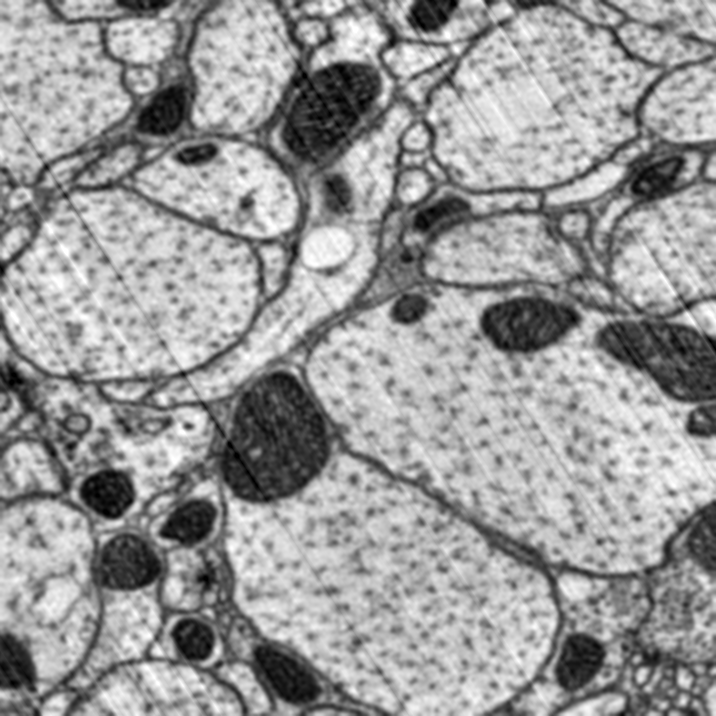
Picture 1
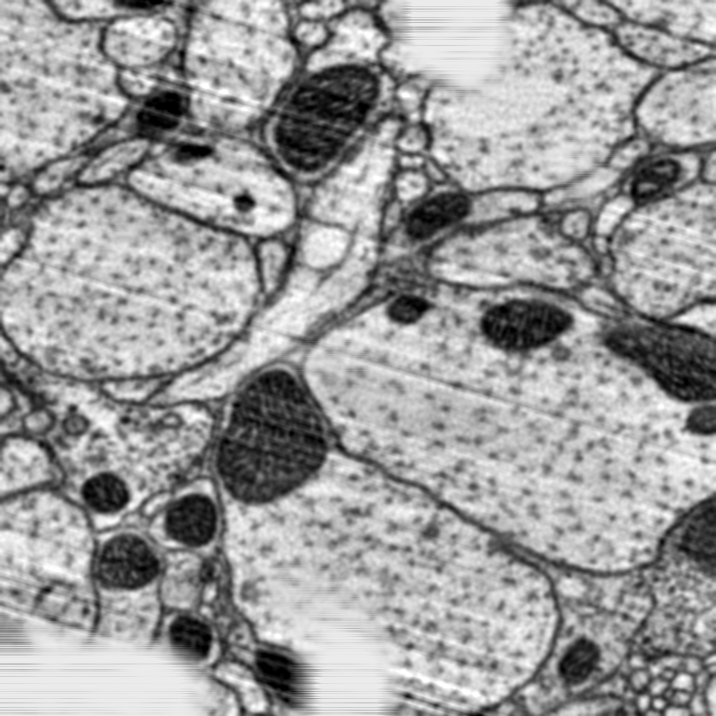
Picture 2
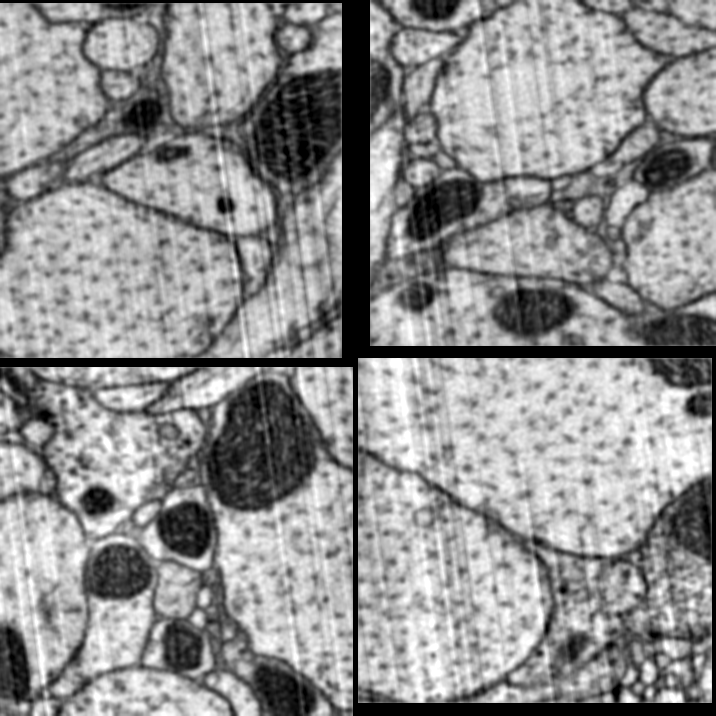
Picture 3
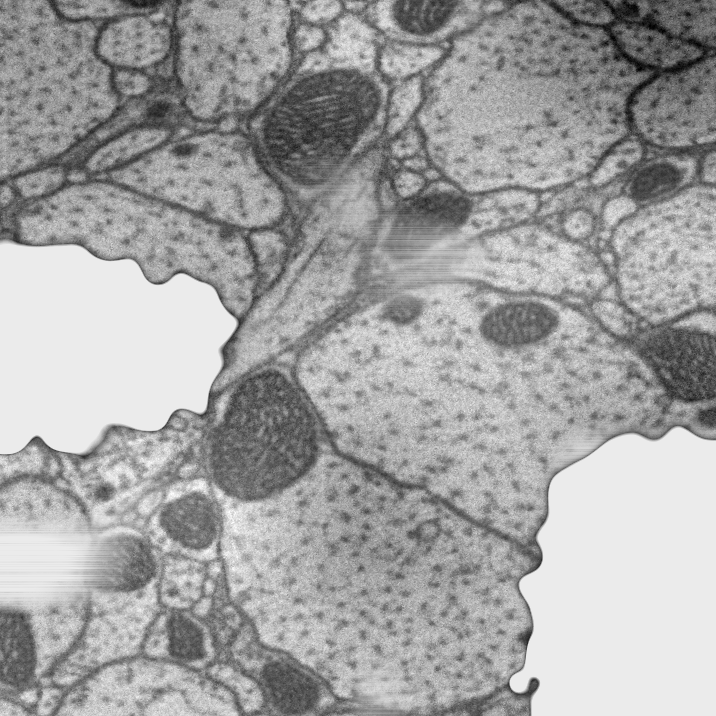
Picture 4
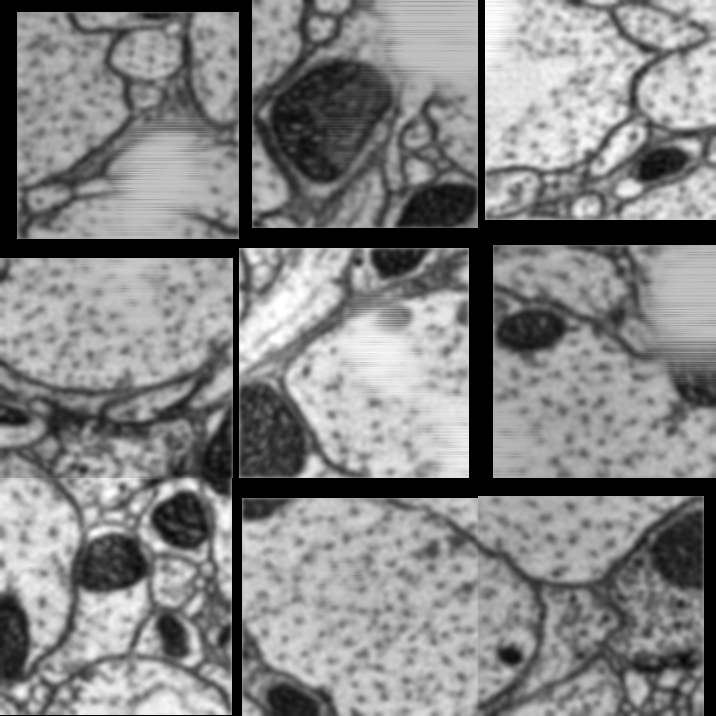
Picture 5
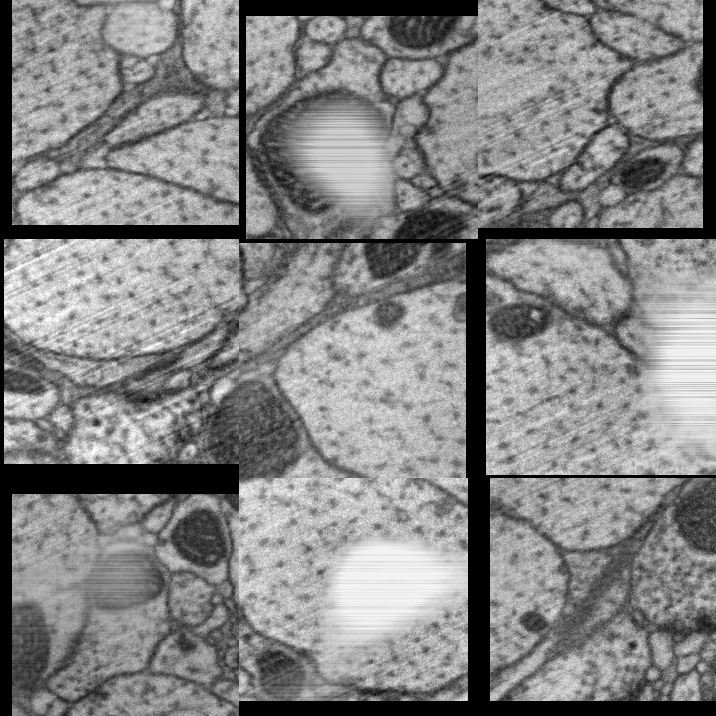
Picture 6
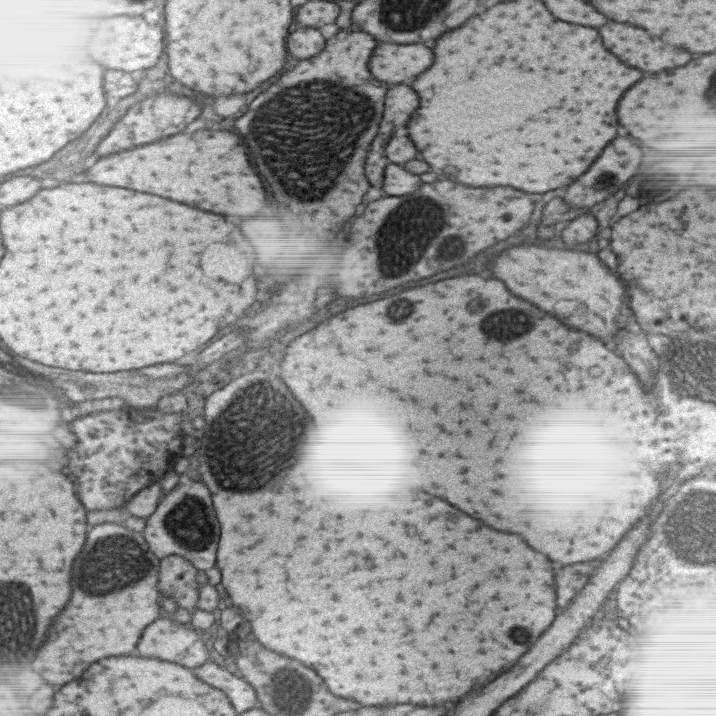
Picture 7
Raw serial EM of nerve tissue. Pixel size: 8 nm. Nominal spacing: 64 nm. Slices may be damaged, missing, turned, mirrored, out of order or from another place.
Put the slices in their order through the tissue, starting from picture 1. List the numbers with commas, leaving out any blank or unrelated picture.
1, 2, 3, 4, 5, 6, 7

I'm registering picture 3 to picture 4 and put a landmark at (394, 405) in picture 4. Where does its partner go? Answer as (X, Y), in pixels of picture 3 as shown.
(389, 391)

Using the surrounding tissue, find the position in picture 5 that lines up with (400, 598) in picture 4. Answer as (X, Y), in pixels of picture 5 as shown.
(403, 618)

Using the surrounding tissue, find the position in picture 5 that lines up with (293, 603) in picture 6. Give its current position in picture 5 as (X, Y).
(306, 638)

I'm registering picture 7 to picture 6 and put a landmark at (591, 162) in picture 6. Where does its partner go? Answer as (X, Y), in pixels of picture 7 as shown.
(604, 173)

